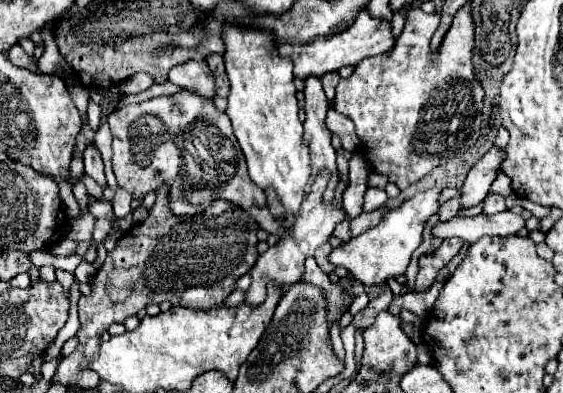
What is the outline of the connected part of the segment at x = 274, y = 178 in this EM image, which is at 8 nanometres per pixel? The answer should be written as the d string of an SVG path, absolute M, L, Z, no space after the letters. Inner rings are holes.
M226 27L224 43L224 65L230 79L226 115L230 117L234 135L246 155L248 173L254 185L262 191L274 189L286 213L296 215L306 197L304 189L310 179L310 157L298 117L292 61L278 55L276 43L266 31Z

